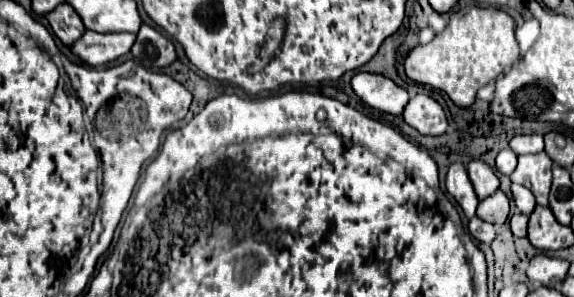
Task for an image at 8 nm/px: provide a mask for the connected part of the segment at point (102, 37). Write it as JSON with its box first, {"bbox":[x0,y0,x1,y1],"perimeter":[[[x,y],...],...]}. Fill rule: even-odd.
{"bbox":[70,29,136,67],"perimeter":[[[86,29],[84,35],[70,47],[70,51],[84,63],[98,67],[126,55],[136,37],[132,33],[96,33]]]}

